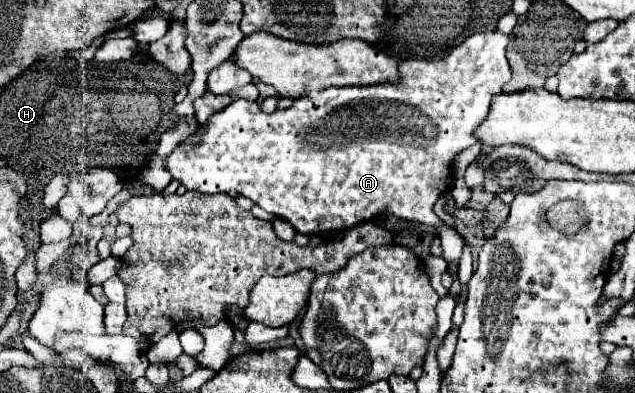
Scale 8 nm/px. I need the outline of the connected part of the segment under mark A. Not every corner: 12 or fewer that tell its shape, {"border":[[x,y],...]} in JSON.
{"border":[[498,30],[396,82],[236,100],[188,190],[312,236],[432,208],[510,78]]}

